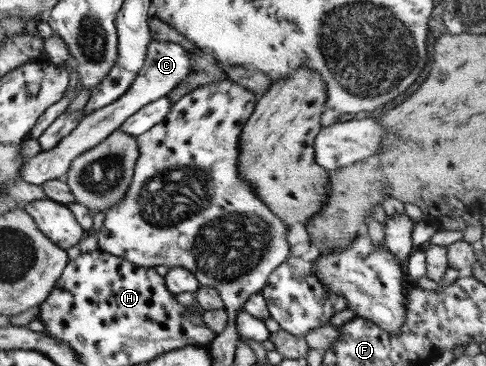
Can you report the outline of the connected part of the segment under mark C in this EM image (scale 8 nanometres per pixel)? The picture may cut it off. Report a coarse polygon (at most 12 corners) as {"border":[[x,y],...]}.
{"border":[[152,40],[130,89],[82,117],[19,177],[63,179],[75,157],[112,135],[193,70],[180,44]]}

